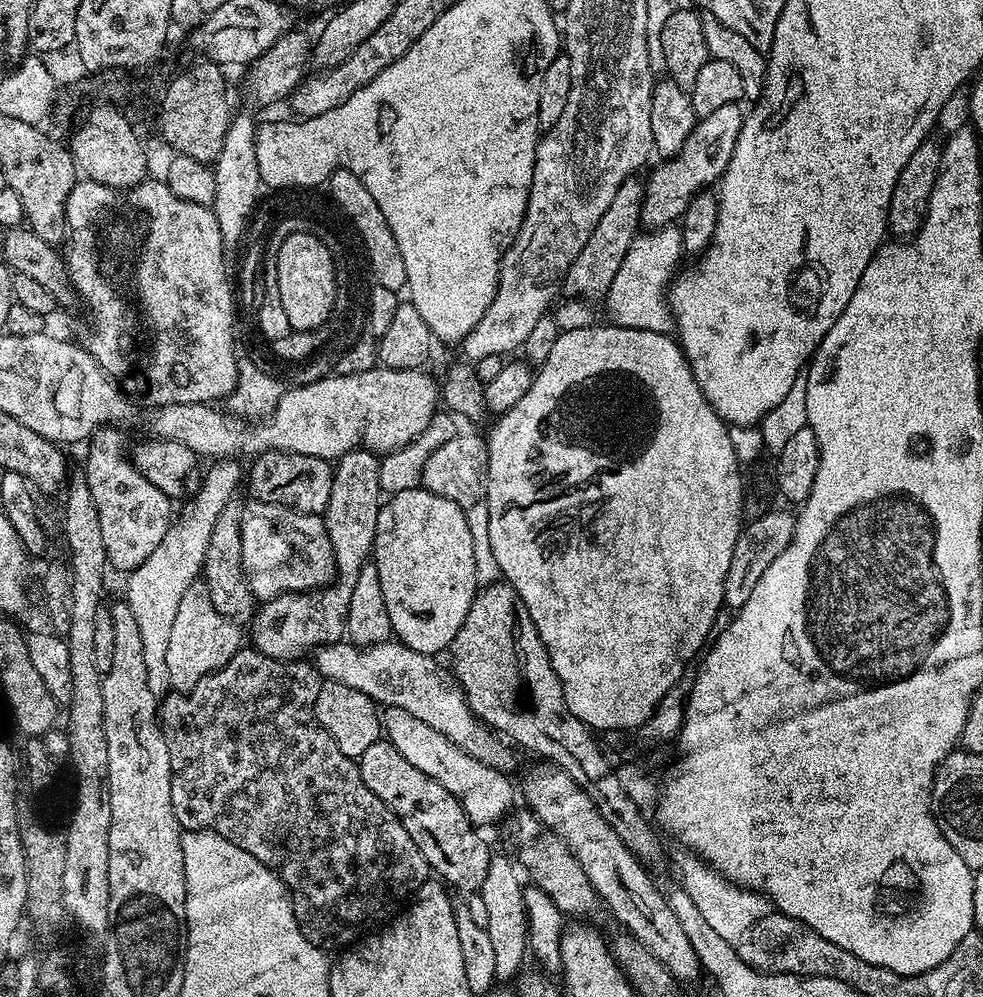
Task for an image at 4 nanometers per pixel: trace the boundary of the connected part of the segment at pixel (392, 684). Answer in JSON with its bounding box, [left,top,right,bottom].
[314,638,516,773]

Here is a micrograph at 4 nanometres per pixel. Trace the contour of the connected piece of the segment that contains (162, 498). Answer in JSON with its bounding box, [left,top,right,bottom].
[82,426,174,574]

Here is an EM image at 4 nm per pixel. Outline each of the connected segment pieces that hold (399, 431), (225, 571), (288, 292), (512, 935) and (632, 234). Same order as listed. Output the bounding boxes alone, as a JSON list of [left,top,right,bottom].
[[150,366,440,462],[202,502,258,626],[277,232,336,331],[478,854,527,981],[562,175,645,302]]

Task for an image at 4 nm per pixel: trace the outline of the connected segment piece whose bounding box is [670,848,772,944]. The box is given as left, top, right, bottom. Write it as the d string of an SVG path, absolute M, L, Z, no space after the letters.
M676 848L674 850L676 851L671 851L670 858L678 870L680 886L693 899L694 906L697 907L702 918L713 927L713 931L721 935L724 941L738 944L754 923L768 916L772 911L771 901L763 893L741 888L740 885L709 867L704 860L689 849Z

